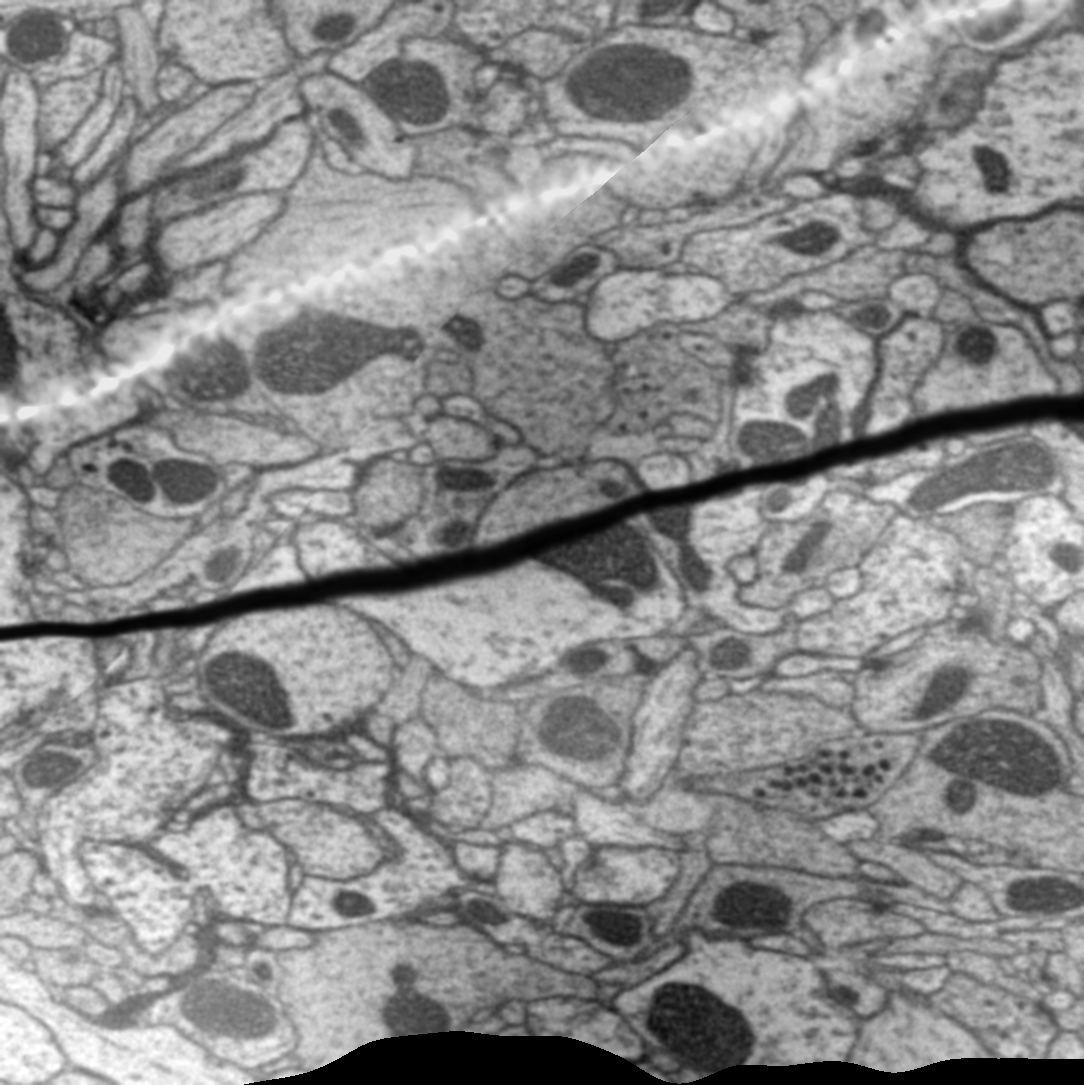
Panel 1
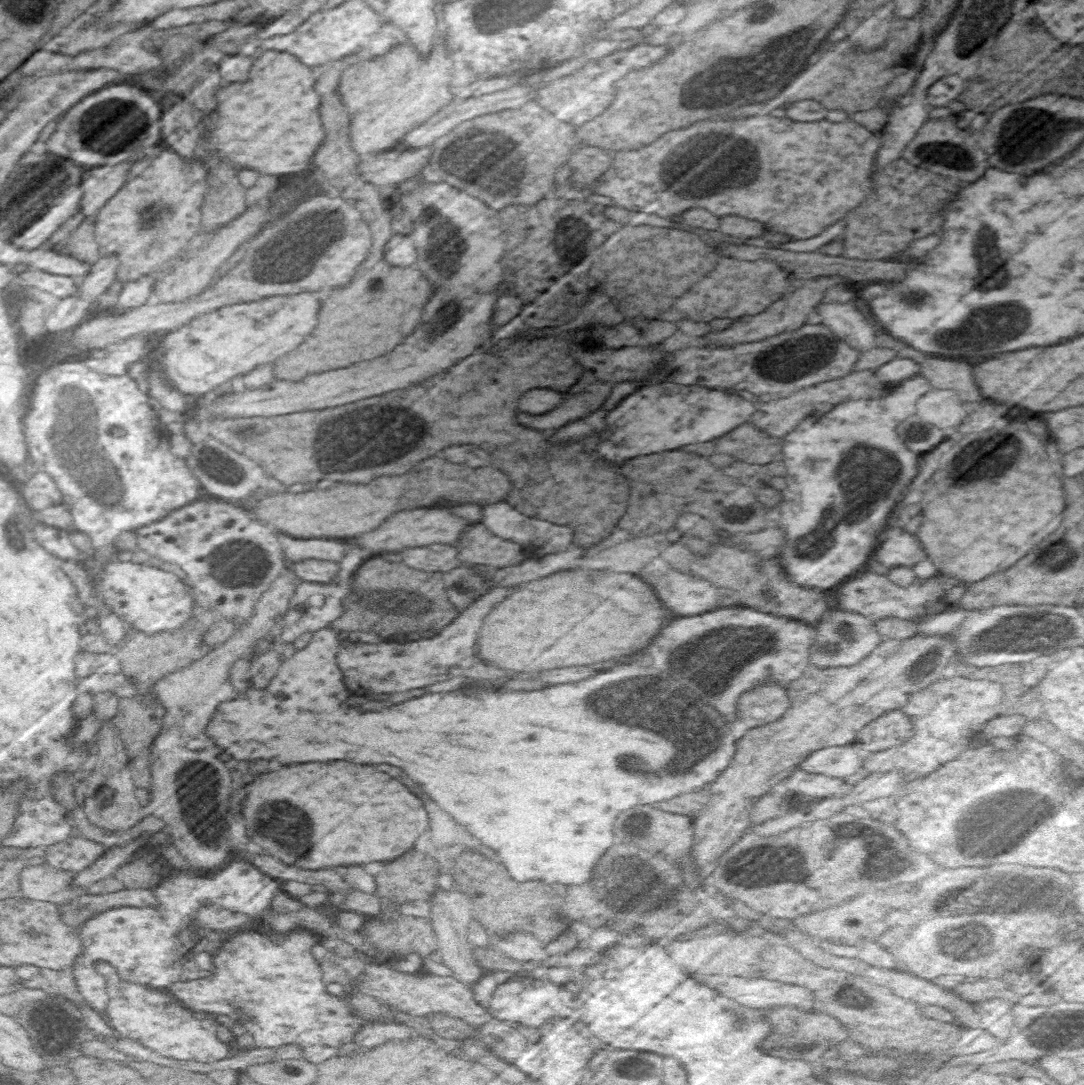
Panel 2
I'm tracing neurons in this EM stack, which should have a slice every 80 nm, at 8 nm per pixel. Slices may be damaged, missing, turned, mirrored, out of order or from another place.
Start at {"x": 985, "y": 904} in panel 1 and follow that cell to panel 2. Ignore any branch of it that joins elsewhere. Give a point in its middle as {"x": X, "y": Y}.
{"x": 996, "y": 1016}

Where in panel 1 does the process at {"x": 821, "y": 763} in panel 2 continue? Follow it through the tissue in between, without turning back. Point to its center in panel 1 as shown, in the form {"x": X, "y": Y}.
{"x": 815, "y": 601}

